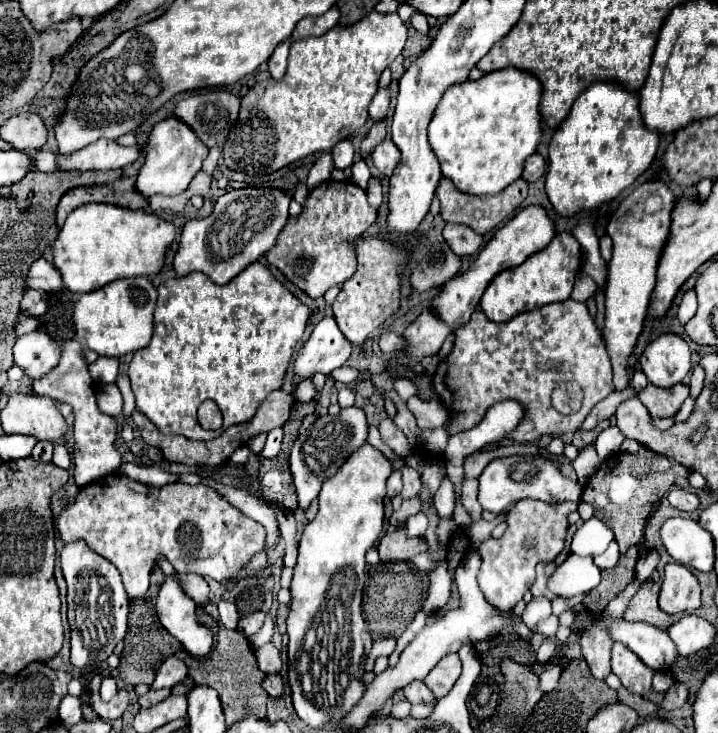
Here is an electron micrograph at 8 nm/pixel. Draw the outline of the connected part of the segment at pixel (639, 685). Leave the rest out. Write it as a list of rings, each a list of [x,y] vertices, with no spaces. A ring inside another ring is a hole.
[[[614,642],[612,648],[612,672],[632,694],[646,696],[652,688],[654,670],[644,666],[644,662],[620,642]]]

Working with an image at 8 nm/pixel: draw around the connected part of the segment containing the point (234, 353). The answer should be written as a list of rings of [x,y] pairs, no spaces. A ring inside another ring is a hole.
[[[260,262],[250,264],[246,270],[242,270],[242,272],[240,272],[234,280],[230,280],[226,286],[214,284],[214,282],[212,282],[208,276],[204,276],[204,274],[188,274],[188,276],[184,276],[184,278],[164,280],[164,282],[158,286],[158,302],[156,302],[156,310],[154,310],[154,320],[156,320],[156,324],[162,322],[162,324],[166,326],[166,338],[162,340],[158,334],[154,334],[150,346],[134,354],[134,358],[132,358],[132,362],[130,362],[130,370],[128,370],[128,376],[130,376],[130,382],[132,382],[132,392],[134,392],[134,396],[136,396],[136,408],[138,408],[144,416],[148,416],[148,420],[154,422],[162,432],[180,434],[180,436],[186,436],[186,438],[190,438],[190,440],[212,440],[212,438],[220,436],[228,426],[248,422],[248,420],[256,414],[256,410],[258,410],[258,406],[262,404],[262,400],[264,400],[270,392],[274,392],[274,390],[278,390],[278,388],[282,386],[286,368],[288,368],[290,358],[292,358],[292,354],[294,354],[294,346],[298,344],[298,340],[300,340],[302,334],[304,334],[308,316],[310,316],[310,310],[308,310],[304,304],[300,304],[300,302],[270,274],[270,270],[268,270],[264,264],[260,264]],[[204,400],[214,400],[214,402],[218,404],[218,408],[220,408],[220,412],[222,412],[222,416],[224,416],[224,424],[222,424],[220,430],[210,432],[210,430],[204,430],[204,428],[198,424],[198,420],[196,420],[196,410],[198,410],[198,406],[200,406]]]

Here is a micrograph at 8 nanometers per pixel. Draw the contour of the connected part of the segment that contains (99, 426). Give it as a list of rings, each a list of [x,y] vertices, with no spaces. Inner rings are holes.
[[[66,340],[64,342],[64,352],[60,358],[60,364],[52,374],[46,374],[44,378],[38,378],[32,382],[32,392],[40,396],[50,396],[58,402],[68,402],[74,408],[74,450],[72,450],[72,460],[74,460],[74,480],[76,482],[90,482],[90,480],[100,480],[106,474],[118,470],[122,466],[122,456],[116,450],[116,434],[118,434],[118,424],[114,418],[106,416],[100,412],[96,406],[96,396],[92,390],[92,378],[88,372],[88,364],[82,358],[82,344],[76,340]]]

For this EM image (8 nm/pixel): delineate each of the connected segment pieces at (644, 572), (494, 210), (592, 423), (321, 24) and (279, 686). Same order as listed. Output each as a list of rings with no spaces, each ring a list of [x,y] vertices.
[[[656,551],[644,553],[636,565],[636,578],[642,582],[648,580],[659,563],[659,554]]]
[[[442,178],[440,184],[438,184],[438,190],[436,190],[436,196],[440,198],[440,206],[442,206],[440,216],[442,216],[444,222],[466,224],[472,230],[476,230],[476,234],[484,236],[486,232],[494,230],[500,222],[504,222],[512,212],[516,212],[520,208],[520,204],[528,196],[528,184],[522,178],[518,178],[516,182],[512,182],[500,194],[494,194],[494,196],[470,196],[470,194],[464,194],[464,192],[456,190],[456,186],[448,178]]]
[[[626,388],[624,392],[618,392],[618,390],[616,390],[616,392],[608,394],[608,398],[600,400],[600,402],[594,406],[594,410],[586,416],[586,420],[582,422],[580,430],[592,430],[592,428],[596,428],[596,424],[598,424],[600,420],[606,420],[606,418],[614,416],[618,404],[622,404],[626,398],[632,398],[632,396],[636,396],[636,390],[634,390],[634,388]]]
[[[332,6],[332,10],[328,10],[328,14],[322,14],[320,18],[304,18],[300,20],[300,24],[296,24],[296,30],[292,32],[292,40],[300,40],[308,36],[322,36],[332,26],[336,26],[338,18],[340,18],[340,10],[336,10],[336,6]]]
[[[266,676],[264,688],[270,698],[282,698],[284,696],[284,680],[280,676]]]

